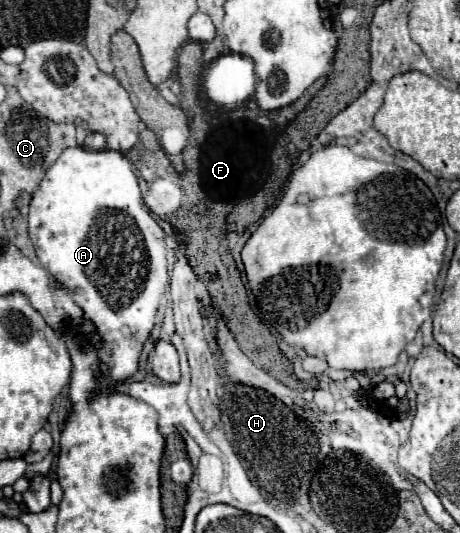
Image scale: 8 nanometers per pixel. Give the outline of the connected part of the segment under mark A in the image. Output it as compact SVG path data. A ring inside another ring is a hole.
M68 147L46 171L38 191L32 195L28 219L40 265L46 271L52 271L66 287L80 289L76 303L80 303L84 315L96 323L96 331L100 331L100 337L104 339L104 347L98 351L100 361L108 367L112 379L126 381L138 371L142 345L150 337L156 309L168 287L164 231L144 205L130 161L124 153L112 149L86 151L82 147Z

